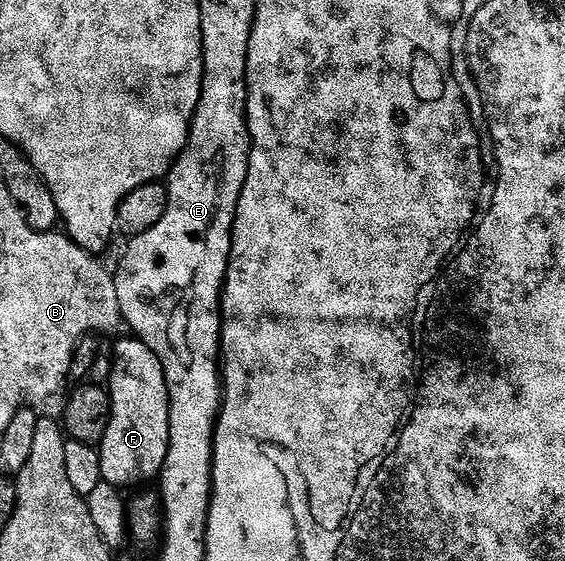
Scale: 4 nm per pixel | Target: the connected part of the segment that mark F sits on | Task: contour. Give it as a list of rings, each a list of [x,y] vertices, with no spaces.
[[[132,335],[126,337],[126,341],[119,342],[117,350],[112,350],[111,353],[113,370],[107,388],[113,404],[113,414],[107,427],[107,435],[99,446],[102,482],[114,487],[141,485],[152,477],[153,480],[160,478],[161,468],[165,465],[169,450],[169,388],[163,375],[163,363],[159,363],[155,351],[151,351],[147,343],[137,340]]]

